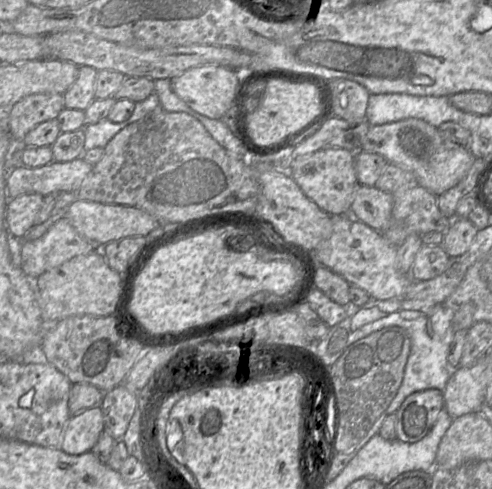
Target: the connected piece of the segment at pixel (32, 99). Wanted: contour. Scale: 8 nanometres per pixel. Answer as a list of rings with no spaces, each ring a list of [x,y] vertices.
[[[61,94],[28,95],[8,108],[8,132],[13,141],[22,142],[29,131],[42,122],[56,119],[64,108]]]

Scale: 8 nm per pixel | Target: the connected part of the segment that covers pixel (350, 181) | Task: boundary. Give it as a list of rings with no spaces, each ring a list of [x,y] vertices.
[[[326,148],[296,157],[291,163],[291,177],[304,194],[331,216],[349,215],[358,186],[354,152],[342,148]]]

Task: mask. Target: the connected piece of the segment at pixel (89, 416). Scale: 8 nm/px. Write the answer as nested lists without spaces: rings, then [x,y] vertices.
[[[100,406],[71,415],[62,434],[60,449],[70,455],[89,452],[103,430],[104,419]]]

